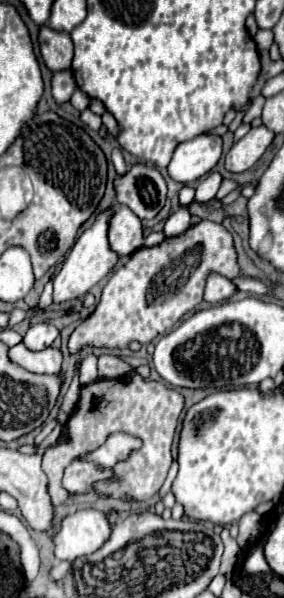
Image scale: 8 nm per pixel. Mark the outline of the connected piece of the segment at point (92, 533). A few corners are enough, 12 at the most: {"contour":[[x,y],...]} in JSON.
{"contour":[[66,515],[52,535],[64,561],[98,551],[108,537],[106,515]]}

